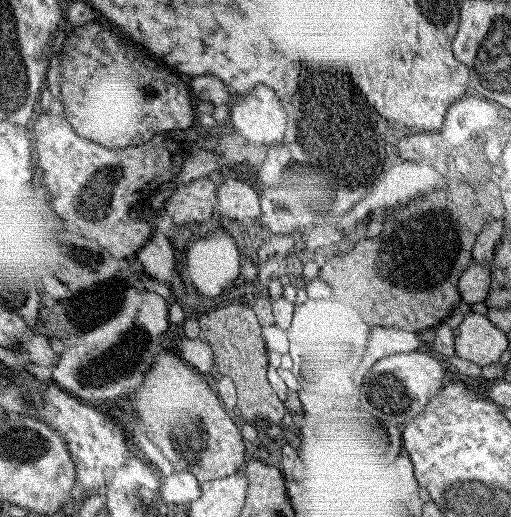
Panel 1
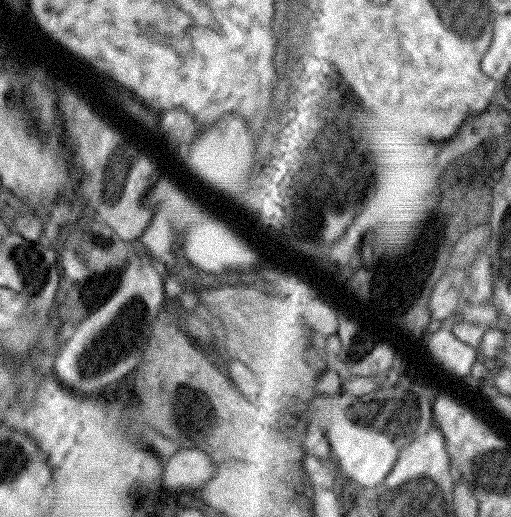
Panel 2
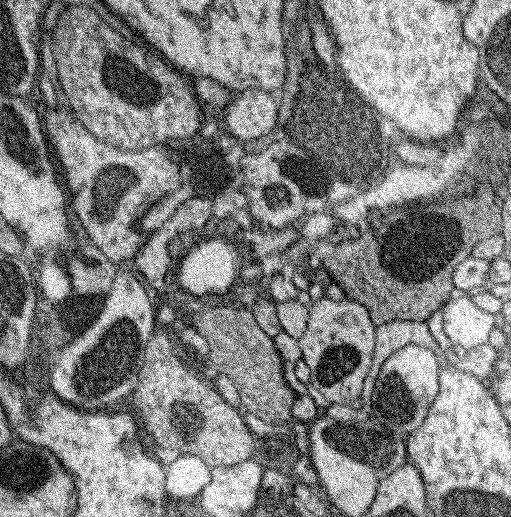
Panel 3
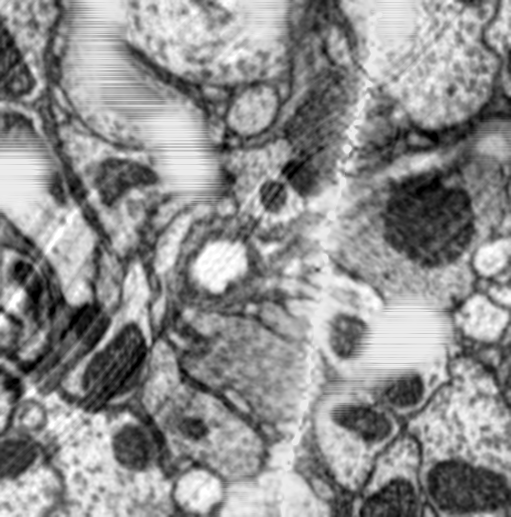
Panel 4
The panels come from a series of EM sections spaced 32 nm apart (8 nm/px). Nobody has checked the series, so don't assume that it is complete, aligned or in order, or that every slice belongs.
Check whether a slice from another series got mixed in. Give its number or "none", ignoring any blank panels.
none

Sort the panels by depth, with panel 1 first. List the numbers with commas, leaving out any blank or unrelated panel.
1, 2, 3, 4

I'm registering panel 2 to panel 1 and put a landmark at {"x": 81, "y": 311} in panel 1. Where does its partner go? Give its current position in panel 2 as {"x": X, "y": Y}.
{"x": 93, "y": 290}

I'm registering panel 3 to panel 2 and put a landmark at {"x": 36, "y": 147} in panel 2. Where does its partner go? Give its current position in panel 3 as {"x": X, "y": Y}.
{"x": 19, "y": 163}

